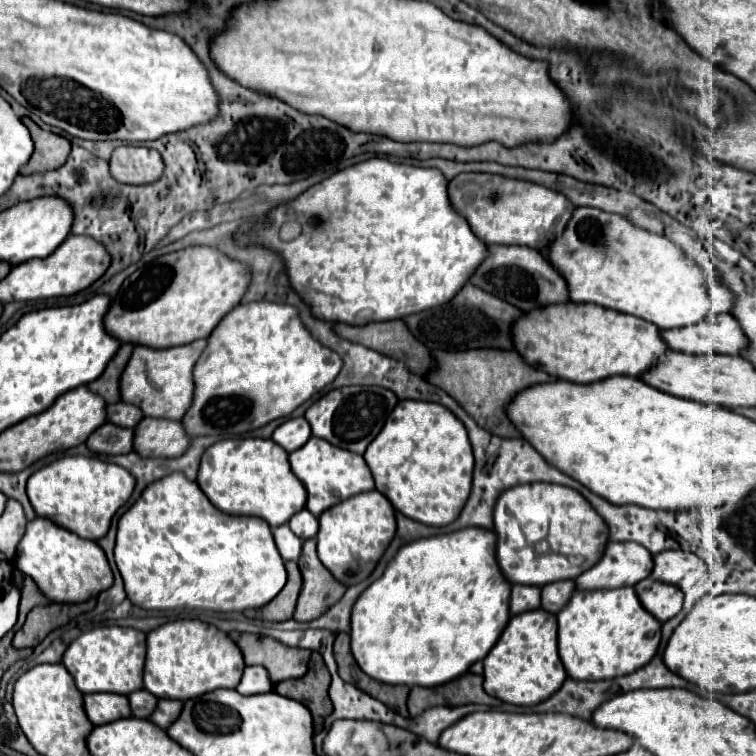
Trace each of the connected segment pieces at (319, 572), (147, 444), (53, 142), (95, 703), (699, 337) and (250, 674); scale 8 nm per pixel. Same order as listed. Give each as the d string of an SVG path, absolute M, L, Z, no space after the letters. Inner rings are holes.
M316 539L304 541L302 555L298 559L298 567L302 573L302 591L298 597L298 607L294 613L296 621L312 621L324 615L346 591L342 583L338 583L326 567L322 567L316 555Z
M144 417L134 427L134 451L140 457L180 457L190 445L180 421Z
M22 117L22 123L28 127L28 131L32 135L34 153L32 153L30 161L20 169L20 173L30 175L34 171L50 171L50 169L58 169L60 165L64 165L64 161L68 159L68 153L70 153L70 141L60 135L40 129L28 117Z
M90 693L84 695L84 707L86 715L94 725L104 725L112 723L116 719L130 717L130 703L126 695L118 693Z
M708 315L696 325L660 331L662 341L674 349L692 355L704 353L722 353L722 355L740 355L748 345L746 335L732 315Z
M246 667L236 691L240 695L270 693L270 691L274 691L274 683L270 681L270 675L268 675L268 671L264 671L264 667Z

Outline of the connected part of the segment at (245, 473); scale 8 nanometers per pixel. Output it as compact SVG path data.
M222 439L202 455L198 485L206 497L224 513L254 515L280 527L306 505L306 487L292 475L288 453L272 439Z

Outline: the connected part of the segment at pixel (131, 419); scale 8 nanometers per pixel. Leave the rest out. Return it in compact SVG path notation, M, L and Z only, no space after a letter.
M112 403L106 407L106 421L108 423L114 423L118 427L134 427L138 421L142 419L140 415L140 409L138 407L132 407L128 403Z

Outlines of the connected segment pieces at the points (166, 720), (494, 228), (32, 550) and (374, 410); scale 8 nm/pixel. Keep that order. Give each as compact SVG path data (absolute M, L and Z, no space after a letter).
M160 699L160 703L158 703L156 711L152 713L150 721L152 721L152 723L156 723L158 727L162 727L162 729L168 729L168 727L178 719L178 715L180 715L182 707L184 707L184 703L182 703L182 701L174 701L174 699Z
M460 173L448 181L452 207L468 221L470 229L482 243L526 245L544 249L554 241L572 217L572 203L558 191L534 185L522 179L510 179L492 173Z
M42 517L28 523L14 563L16 569L34 579L38 589L50 601L58 603L84 603L106 591L114 581L108 559L96 541L84 541L76 533L70 533Z
M350 385L350 387L340 387L332 389L330 393L322 395L318 401L310 405L306 411L306 419L312 427L312 435L326 439L328 443L354 451L354 453L364 453L366 447L372 443L372 439L380 433L384 427L388 415L396 407L398 399L392 391L384 387L360 387L360 385Z

